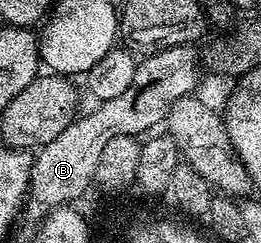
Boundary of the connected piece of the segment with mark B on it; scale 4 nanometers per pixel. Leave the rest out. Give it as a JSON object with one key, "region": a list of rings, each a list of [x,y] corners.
{"region":[[[189,44],[186,46],[171,46],[165,50],[152,50],[149,58],[141,57],[136,63],[134,80],[130,80],[130,88],[126,92],[121,92],[119,96],[114,96],[114,100],[106,100],[99,103],[89,114],[81,113],[79,117],[71,122],[50,144],[39,147],[35,151],[32,159],[32,181],[28,184],[26,195],[26,210],[36,217],[36,220],[43,219],[52,213],[53,210],[75,203],[75,198],[80,198],[91,187],[94,182],[98,156],[102,156],[102,148],[106,148],[106,143],[116,134],[130,134],[133,136],[144,136],[156,125],[163,123],[168,116],[168,110],[178,100],[189,97],[192,90],[200,82],[200,70],[202,71],[202,58],[197,47]]]}

